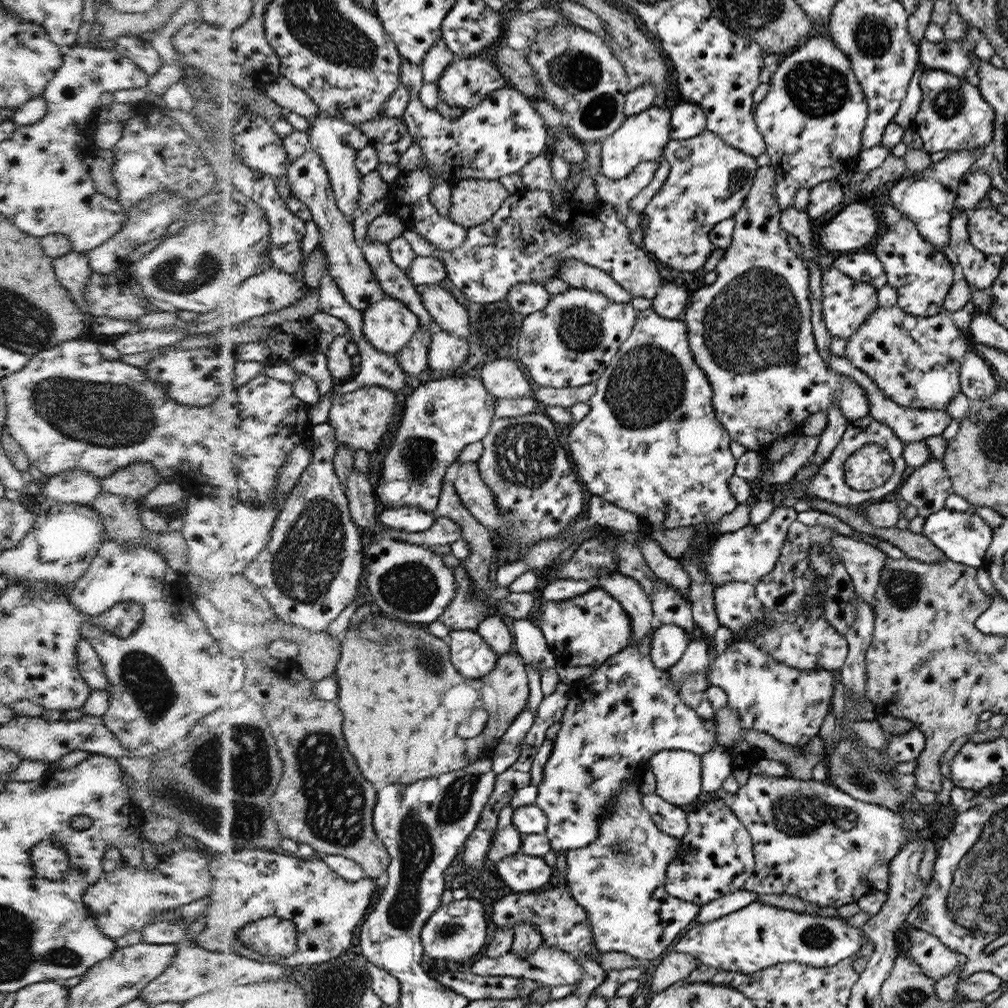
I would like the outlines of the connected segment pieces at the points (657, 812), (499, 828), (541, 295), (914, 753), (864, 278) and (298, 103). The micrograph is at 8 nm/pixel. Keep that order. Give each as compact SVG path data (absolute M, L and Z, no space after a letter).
M656 793L643 796L643 805L649 811L653 822L661 831L671 837L682 838L688 830L687 813L679 806L666 802Z
M506 805L499 811L499 819L488 851L489 864L500 862L520 852L522 833L513 824L514 807Z
M522 283L514 285L504 299L516 312L528 316L544 309L549 304L550 297L552 296L546 291L544 285Z
M914 726L906 733L889 734L886 760L892 763L916 761L925 747L925 734Z
M850 252L835 255L833 266L842 274L860 282L870 283L878 289L887 284L883 264L874 253Z
M282 77L278 83L274 84L268 90L266 96L285 110L291 110L304 117L310 118L325 115L322 113L322 108L318 107L318 104L314 102L314 99L306 90L298 88L285 77Z

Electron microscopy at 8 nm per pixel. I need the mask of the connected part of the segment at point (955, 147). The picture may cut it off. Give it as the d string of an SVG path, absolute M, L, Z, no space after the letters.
M928 68L920 76L920 88L922 104L913 128L924 142L925 152L932 154L947 151L954 154L960 150L974 150L982 155L984 148L993 141L996 112L981 95L980 88L949 71Z

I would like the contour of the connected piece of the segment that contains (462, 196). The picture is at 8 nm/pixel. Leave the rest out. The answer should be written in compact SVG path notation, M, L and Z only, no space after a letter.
M463 180L453 187L450 219L468 228L482 224L501 209L509 195L499 180Z

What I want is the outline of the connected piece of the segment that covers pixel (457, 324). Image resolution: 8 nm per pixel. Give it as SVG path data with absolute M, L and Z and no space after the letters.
M432 284L423 293L423 301L425 302L426 308L430 310L432 316L435 318L435 322L438 329L445 330L450 334L457 334L469 339L470 334L470 311L464 304L460 304L456 300L456 296L451 294L448 290L439 284Z

